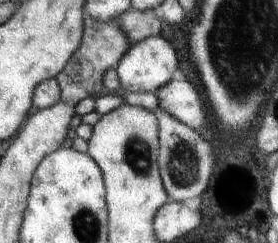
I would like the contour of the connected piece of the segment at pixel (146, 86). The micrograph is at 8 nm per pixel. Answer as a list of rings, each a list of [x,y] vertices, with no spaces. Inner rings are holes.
[[[156,36],[133,44],[116,71],[124,92],[155,93],[171,82],[177,67],[177,51],[163,37]]]

